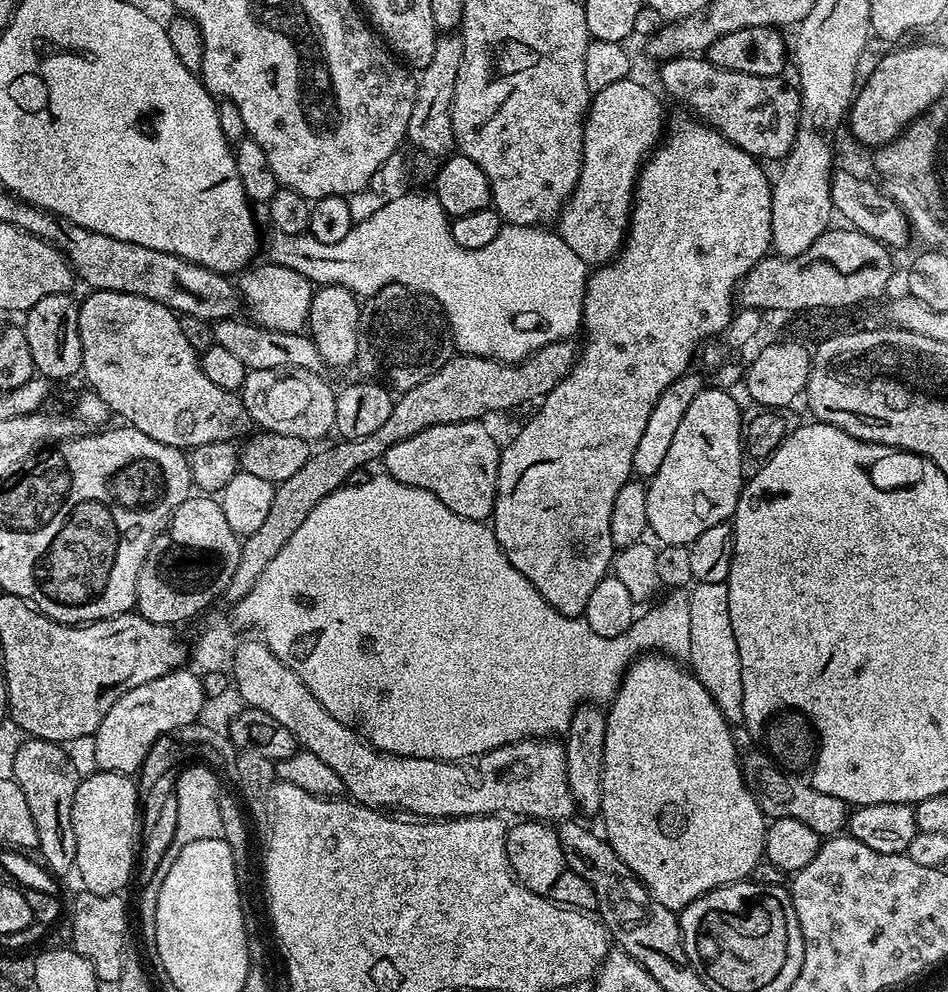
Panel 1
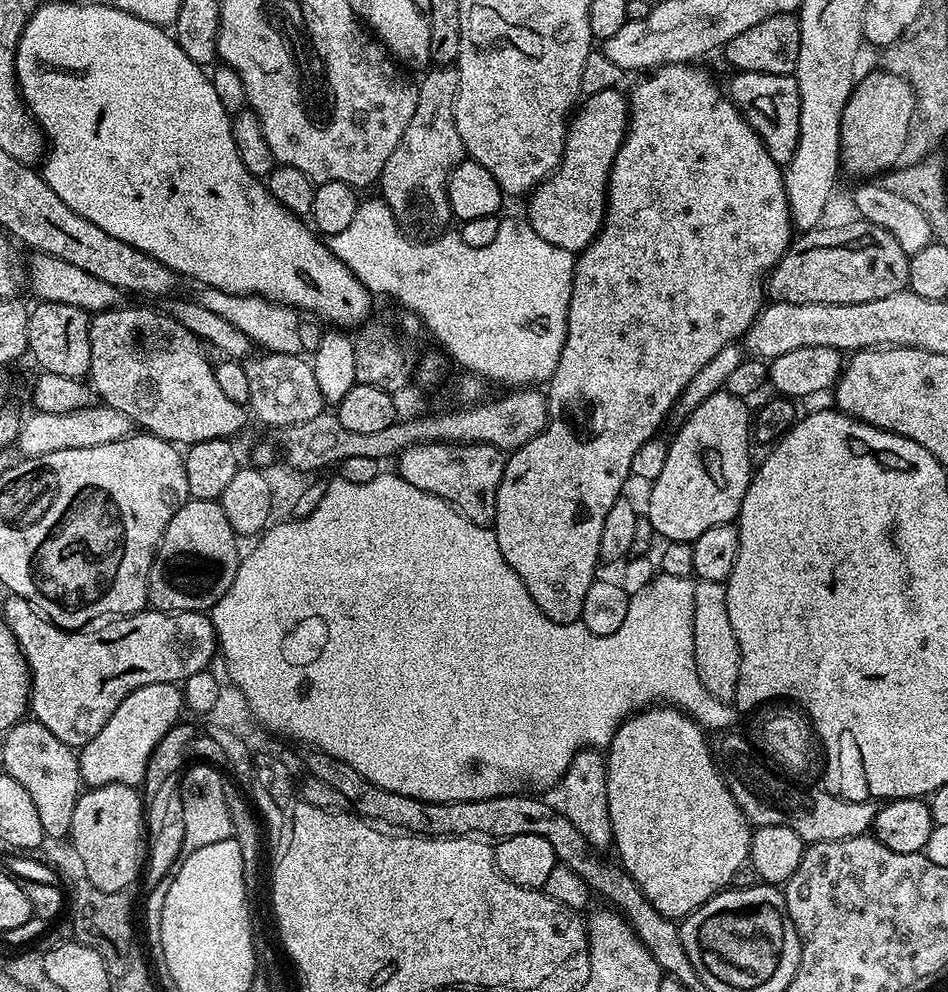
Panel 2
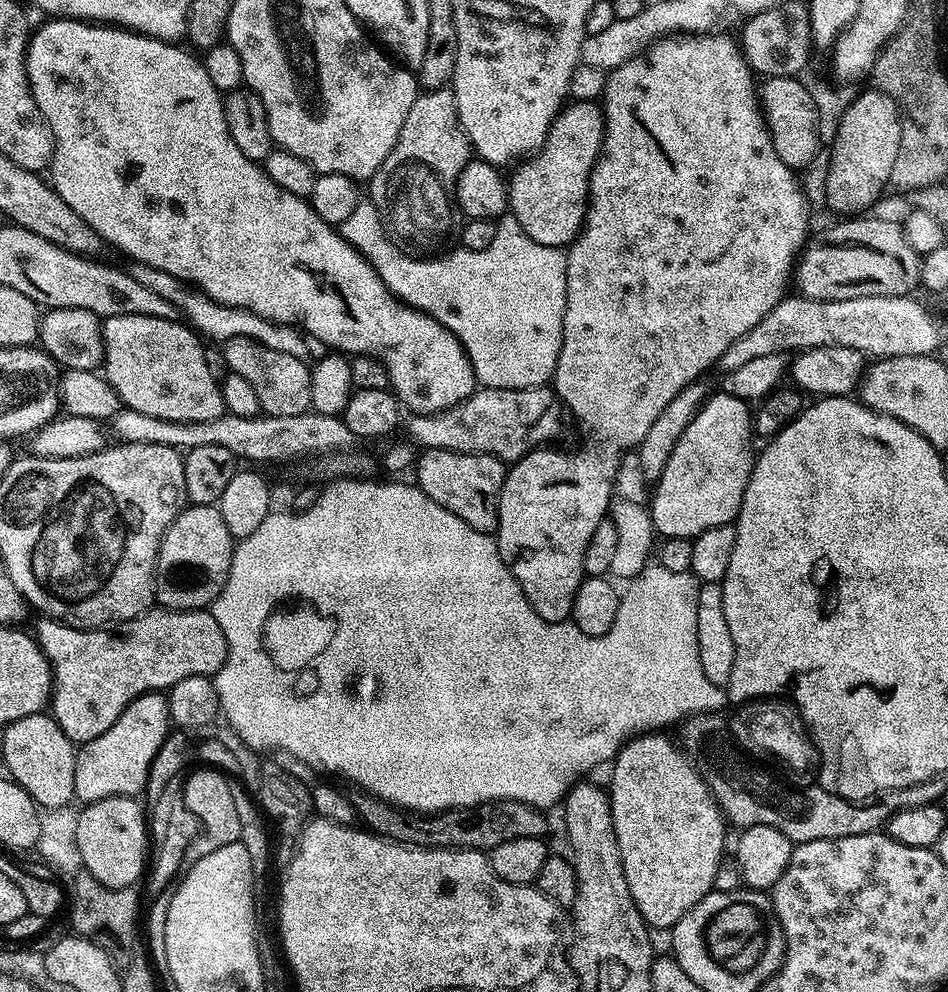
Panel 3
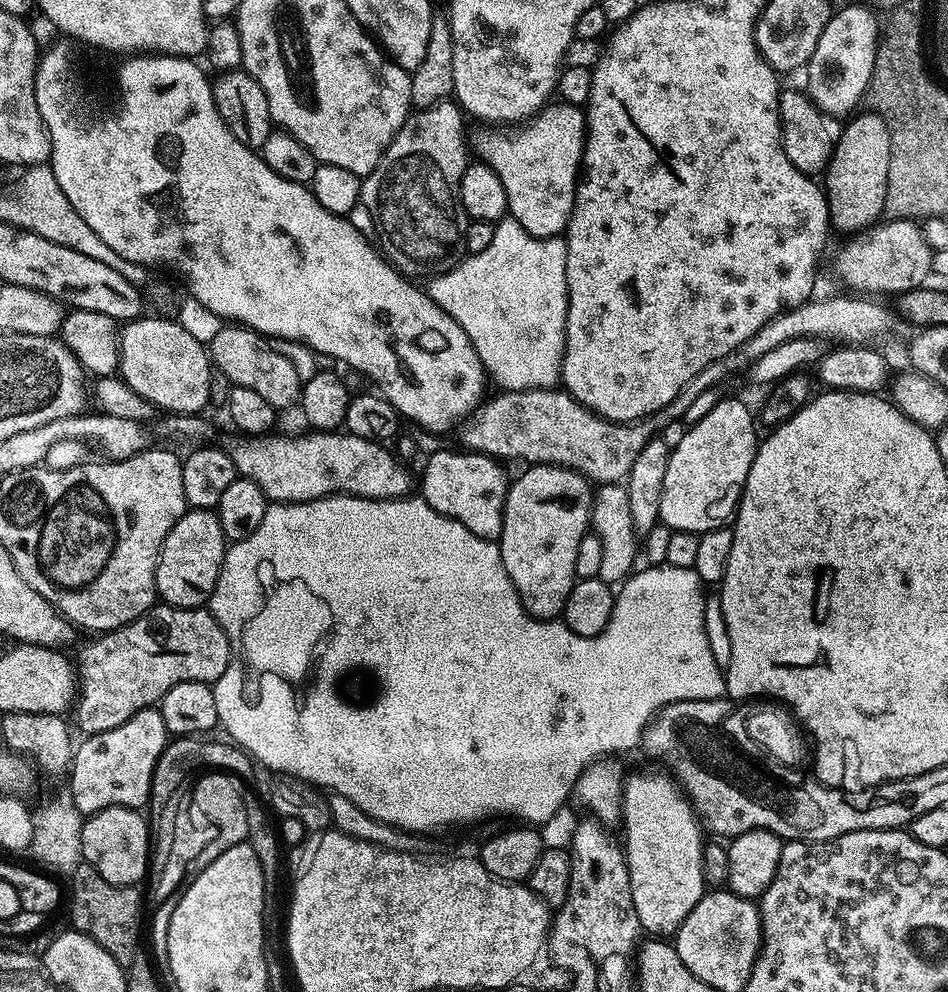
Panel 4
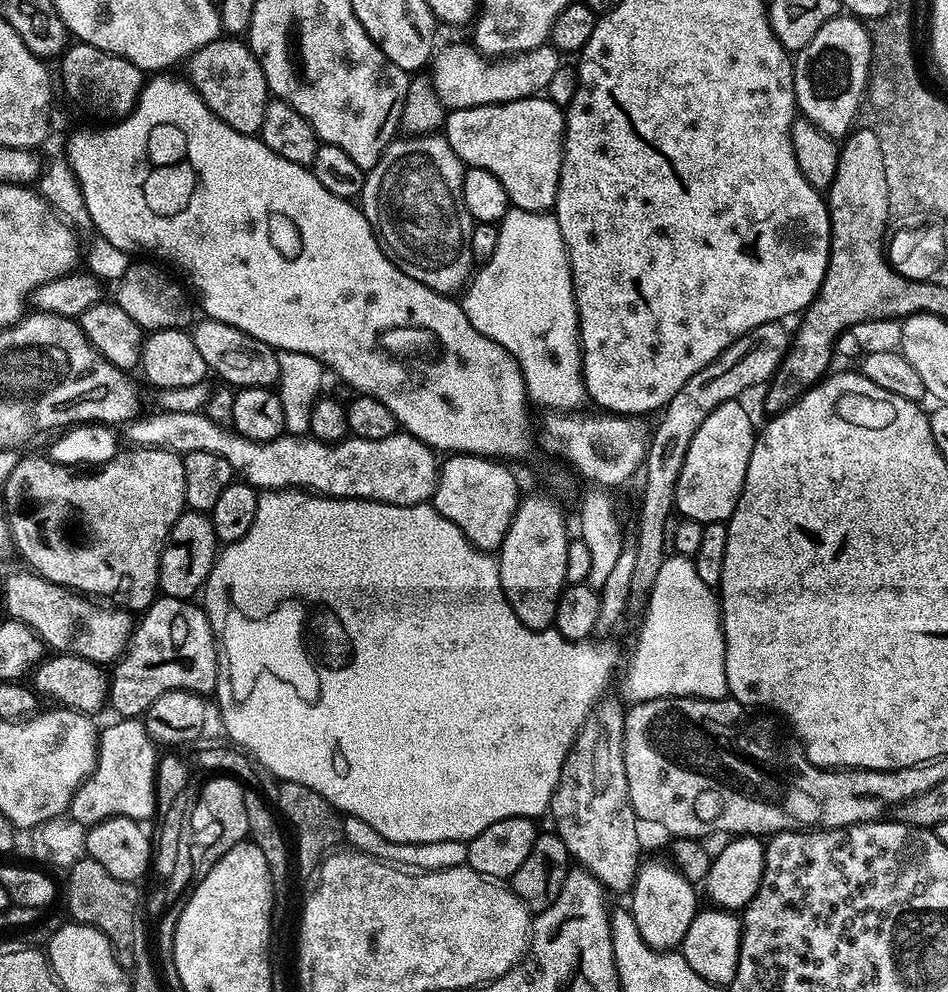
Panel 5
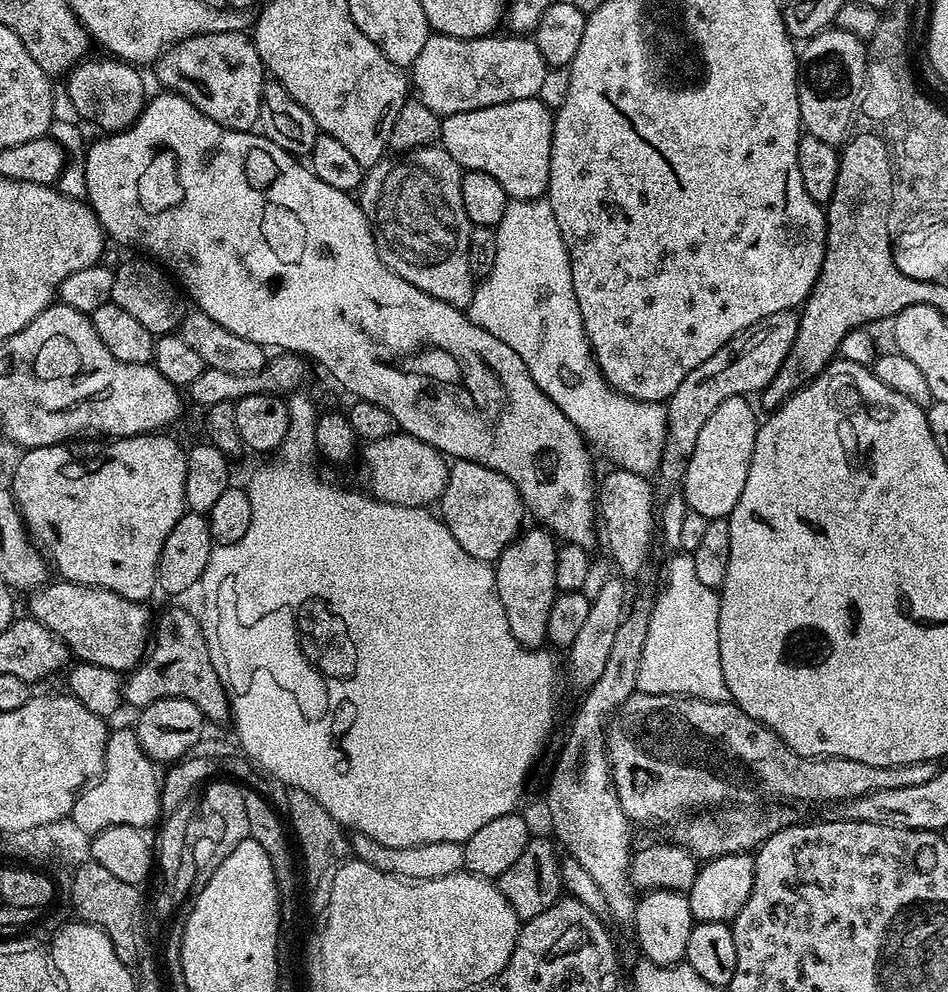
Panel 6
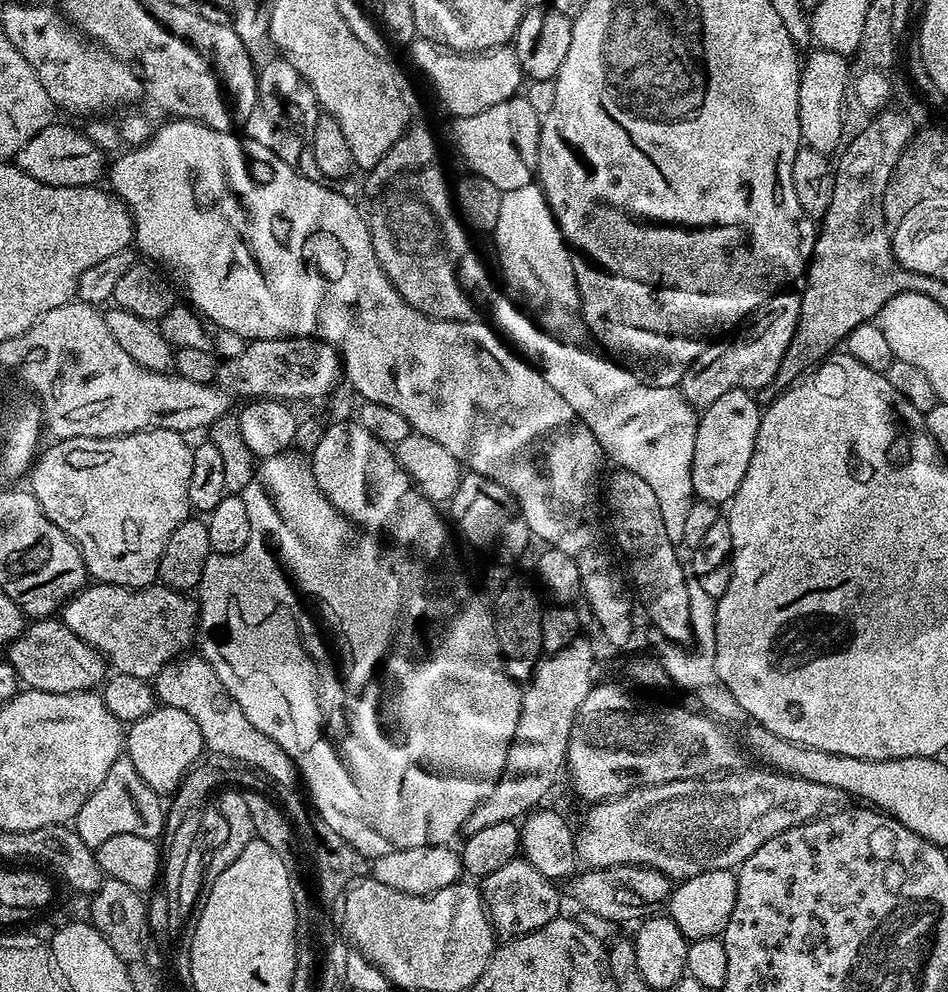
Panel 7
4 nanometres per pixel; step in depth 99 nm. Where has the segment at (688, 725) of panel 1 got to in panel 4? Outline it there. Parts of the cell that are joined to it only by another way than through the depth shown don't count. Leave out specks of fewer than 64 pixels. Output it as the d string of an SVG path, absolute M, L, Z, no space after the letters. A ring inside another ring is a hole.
M629 775L624 782L623 828L622 848L626 853L630 890L634 898L634 910L638 910L640 927L656 938L675 937L682 922L686 922L690 910L694 910L696 903L706 895L702 872L701 825L692 812L687 797L680 792L679 785L671 777Z

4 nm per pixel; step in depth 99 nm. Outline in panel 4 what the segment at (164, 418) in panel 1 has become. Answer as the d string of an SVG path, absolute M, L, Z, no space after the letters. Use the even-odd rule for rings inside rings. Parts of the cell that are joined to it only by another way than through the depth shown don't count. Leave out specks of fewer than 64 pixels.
M153 315L149 320L137 318L123 325L120 334L119 375L130 387L138 390L138 394L142 394L159 409L166 408L171 414L203 413L203 408L210 404L210 378L214 371L207 347L200 344L189 331L184 330L175 319Z

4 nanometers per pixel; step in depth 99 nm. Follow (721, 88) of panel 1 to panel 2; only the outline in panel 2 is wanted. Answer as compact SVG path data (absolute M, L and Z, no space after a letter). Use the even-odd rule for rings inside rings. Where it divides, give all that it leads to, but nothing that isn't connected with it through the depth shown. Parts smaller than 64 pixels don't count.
M736 72L733 77L733 80L726 84L728 95L735 102L740 113L748 120L749 126L762 138L770 158L774 158L776 164L787 166L794 158L795 148L800 138L800 95L795 75L779 76L765 72Z

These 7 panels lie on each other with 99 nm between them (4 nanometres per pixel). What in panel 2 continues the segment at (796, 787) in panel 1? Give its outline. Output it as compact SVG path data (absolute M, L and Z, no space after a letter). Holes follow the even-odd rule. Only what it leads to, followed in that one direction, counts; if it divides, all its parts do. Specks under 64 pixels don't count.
M724 730L717 736L720 737L717 740L713 739L710 747L717 757L722 758L722 775L726 786L749 824L790 826L794 834L802 837L805 845L831 840L849 840L851 836L865 835L871 829L877 810L877 805L871 799L843 800L820 786L795 788L794 785L787 784L782 777L775 776L767 768L769 765L754 755L753 745L745 737L744 741L736 730Z

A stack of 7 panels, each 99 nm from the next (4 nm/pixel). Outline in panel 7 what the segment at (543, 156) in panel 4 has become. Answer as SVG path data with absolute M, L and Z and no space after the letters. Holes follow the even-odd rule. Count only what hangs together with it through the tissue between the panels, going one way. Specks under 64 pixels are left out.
M517 94L511 96L506 102L498 102L498 106L490 106L490 110L482 110L482 114L470 114L469 116L457 116L451 121L452 124L448 128L448 144L452 147L452 152L456 155L458 163L464 167L473 176L481 176L487 178L490 182L494 182L494 186L498 186L500 192L509 192L510 190L518 190L518 186L526 186L533 183L537 179L536 163L538 162L538 138L540 137L541 116L534 114L534 109L530 107L530 102L524 100L523 95Z

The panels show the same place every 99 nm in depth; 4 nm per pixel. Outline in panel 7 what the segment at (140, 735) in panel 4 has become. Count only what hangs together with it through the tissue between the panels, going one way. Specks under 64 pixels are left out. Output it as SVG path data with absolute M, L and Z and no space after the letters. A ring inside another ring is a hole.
M121 754L110 766L110 770L106 770L102 786L91 792L78 810L74 829L82 842L93 850L117 834L138 834L138 838L159 841L164 836L166 815L165 805L163 803L160 805L160 800L161 793L150 790L150 786L142 782L142 774L134 770L134 762L130 762L128 755Z

